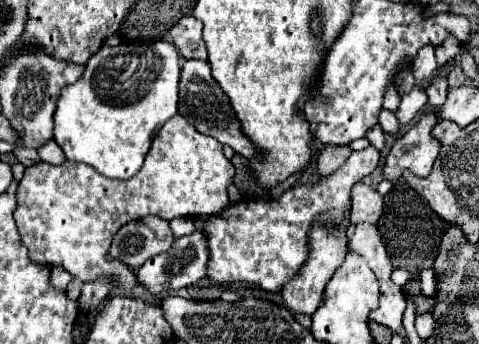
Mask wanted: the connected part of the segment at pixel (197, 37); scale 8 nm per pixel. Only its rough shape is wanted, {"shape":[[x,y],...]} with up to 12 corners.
{"shape":[[183,16],[171,38],[183,58],[207,60],[203,24]]}

